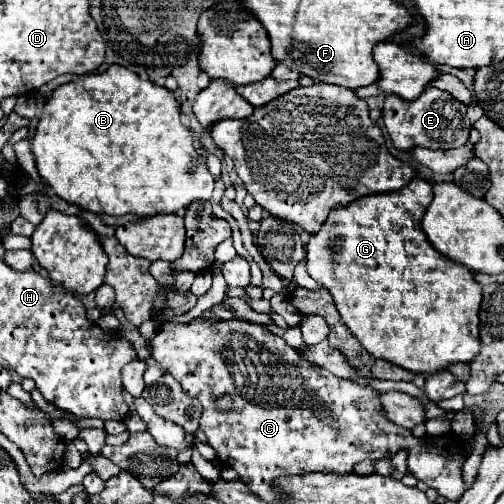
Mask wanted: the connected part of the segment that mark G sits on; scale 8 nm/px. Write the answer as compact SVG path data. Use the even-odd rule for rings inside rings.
M413 179L399 191L361 197L347 207L333 209L323 229L311 235L307 245L309 275L329 289L343 323L359 343L373 357L423 375L443 371L453 363L471 363L471 357L475 357L481 347L479 307L483 289L475 281L471 269L443 257L427 241L421 219L431 201L431 185L423 179Z

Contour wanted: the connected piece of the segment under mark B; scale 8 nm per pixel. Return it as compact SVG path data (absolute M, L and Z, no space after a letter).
M111 65L103 73L83 75L77 81L59 85L47 99L37 123L31 153L39 177L51 191L71 205L105 215L151 217L159 213L179 213L195 199L211 199L213 177L205 163L199 163L191 131L181 123L181 109L173 93L157 87L149 79L139 79L133 71Z

